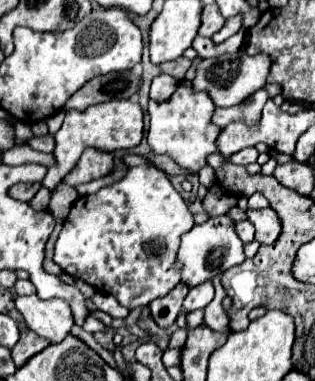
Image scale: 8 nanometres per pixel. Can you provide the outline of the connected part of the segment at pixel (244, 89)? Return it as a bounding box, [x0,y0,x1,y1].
[194,51,272,107]

